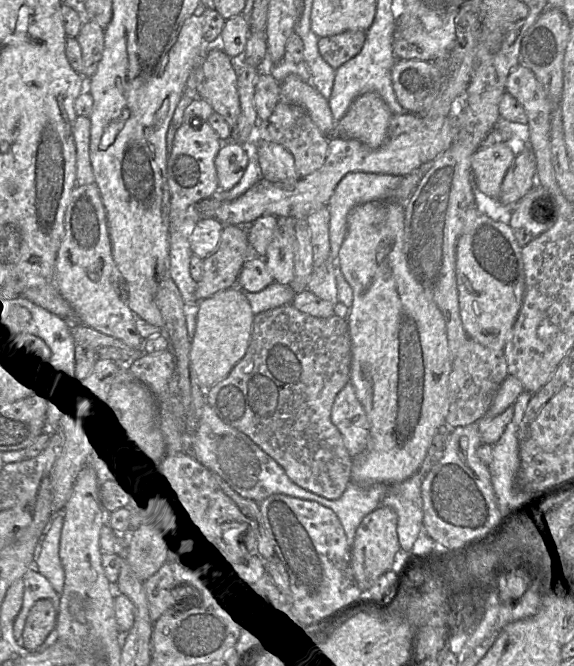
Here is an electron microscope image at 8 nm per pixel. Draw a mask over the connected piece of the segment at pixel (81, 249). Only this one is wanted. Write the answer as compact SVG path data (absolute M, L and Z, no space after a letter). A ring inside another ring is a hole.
M75 186L64 216L64 235L55 263L56 284L81 324L141 350L143 341L136 329L136 317L119 297L119 281L124 281L111 252L105 209L97 186Z

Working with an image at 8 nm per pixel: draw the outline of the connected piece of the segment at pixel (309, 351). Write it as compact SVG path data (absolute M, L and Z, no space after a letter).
M291 304L253 316L244 355L231 372L205 396L205 403L228 426L245 434L274 460L299 487L328 500L335 500L351 482L352 458L342 437L331 422L336 395L349 384L350 341L345 318L332 315L316 318L296 310Z

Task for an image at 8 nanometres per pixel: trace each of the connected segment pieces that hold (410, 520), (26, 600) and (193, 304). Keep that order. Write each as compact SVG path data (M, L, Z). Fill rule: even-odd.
M415 473L408 479L390 485L380 506L393 509L398 516L397 534L402 551L410 553L422 531L423 510L421 484L424 476Z
M31 567L23 576L24 594L23 603L19 614L17 615L13 633L16 639L21 641L26 618L31 607L40 599L49 599L58 610L60 603L60 594L57 593L48 579L41 575L35 567Z
M192 205L186 212L183 222L172 228L169 235L170 278L176 285L184 303L183 313L188 324L196 318L199 302L196 298L197 283L190 276L190 260L193 253L190 248L189 237L196 224L202 220L201 208Z

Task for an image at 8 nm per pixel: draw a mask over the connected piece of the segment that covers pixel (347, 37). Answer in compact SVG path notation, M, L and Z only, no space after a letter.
M347 30L319 38L318 50L322 58L336 70L361 51L365 39L366 31Z

